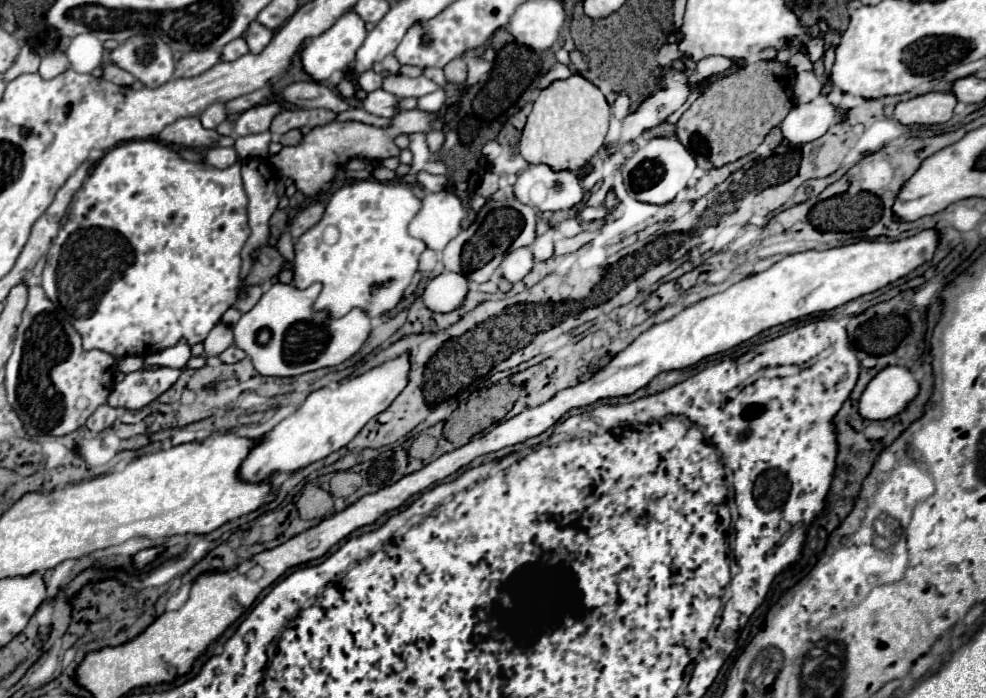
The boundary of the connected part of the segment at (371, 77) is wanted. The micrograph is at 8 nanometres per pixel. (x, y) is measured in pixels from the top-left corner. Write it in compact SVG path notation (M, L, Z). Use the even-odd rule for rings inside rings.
M369 70L368 72L362 73L357 82L359 87L368 93L381 88L383 76L375 73L373 70Z

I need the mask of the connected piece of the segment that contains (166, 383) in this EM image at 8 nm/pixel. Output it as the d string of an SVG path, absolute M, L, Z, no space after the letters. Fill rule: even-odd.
M154 368L154 370L136 370L126 374L126 378L116 384L108 404L114 408L140 410L162 392L166 392L180 376L180 370L174 368Z

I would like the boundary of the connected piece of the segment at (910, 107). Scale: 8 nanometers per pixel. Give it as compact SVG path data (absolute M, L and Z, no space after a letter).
M930 92L896 104L894 120L900 124L942 124L952 118L954 104L956 98L950 92Z

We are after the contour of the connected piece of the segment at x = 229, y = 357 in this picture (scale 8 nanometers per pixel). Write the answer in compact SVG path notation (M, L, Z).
M232 344L230 348L226 348L226 350L220 354L220 360L222 360L222 362L228 362L228 364L234 364L234 362L238 362L238 360L242 360L242 358L246 358L246 352L242 352L236 344Z

